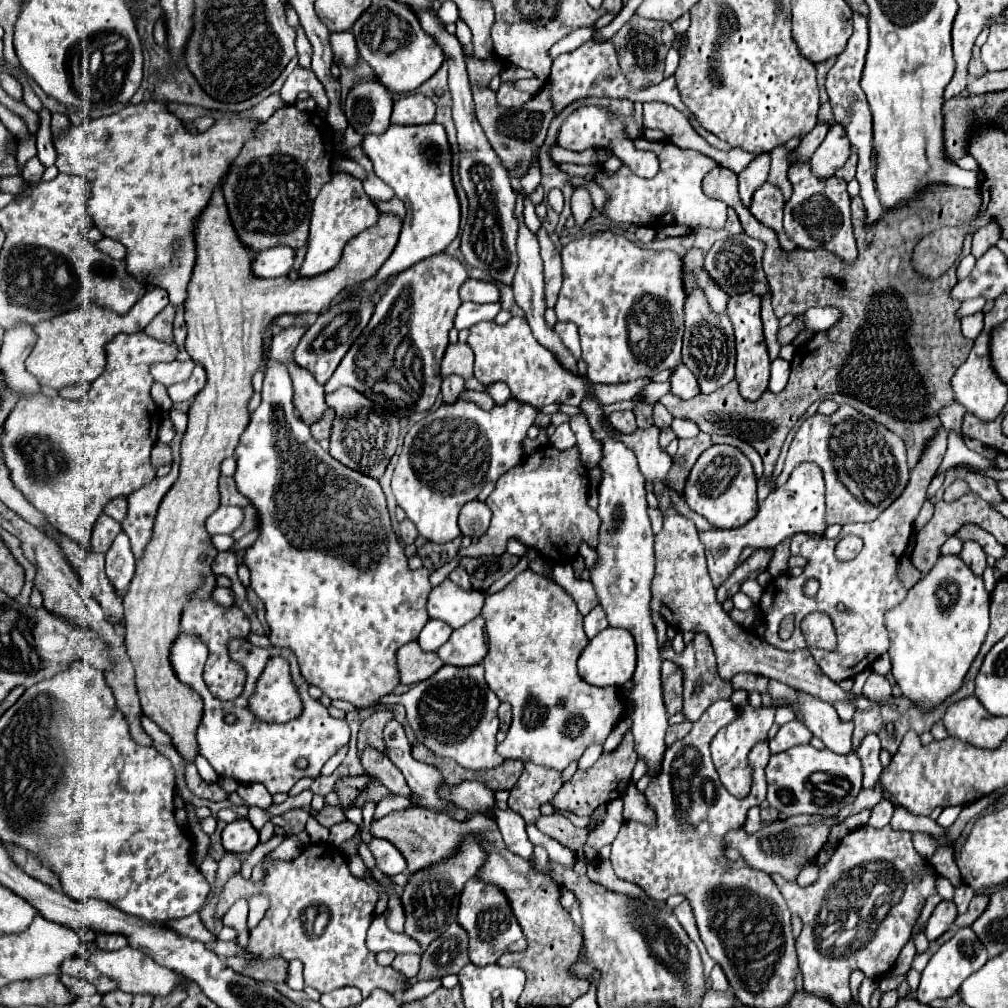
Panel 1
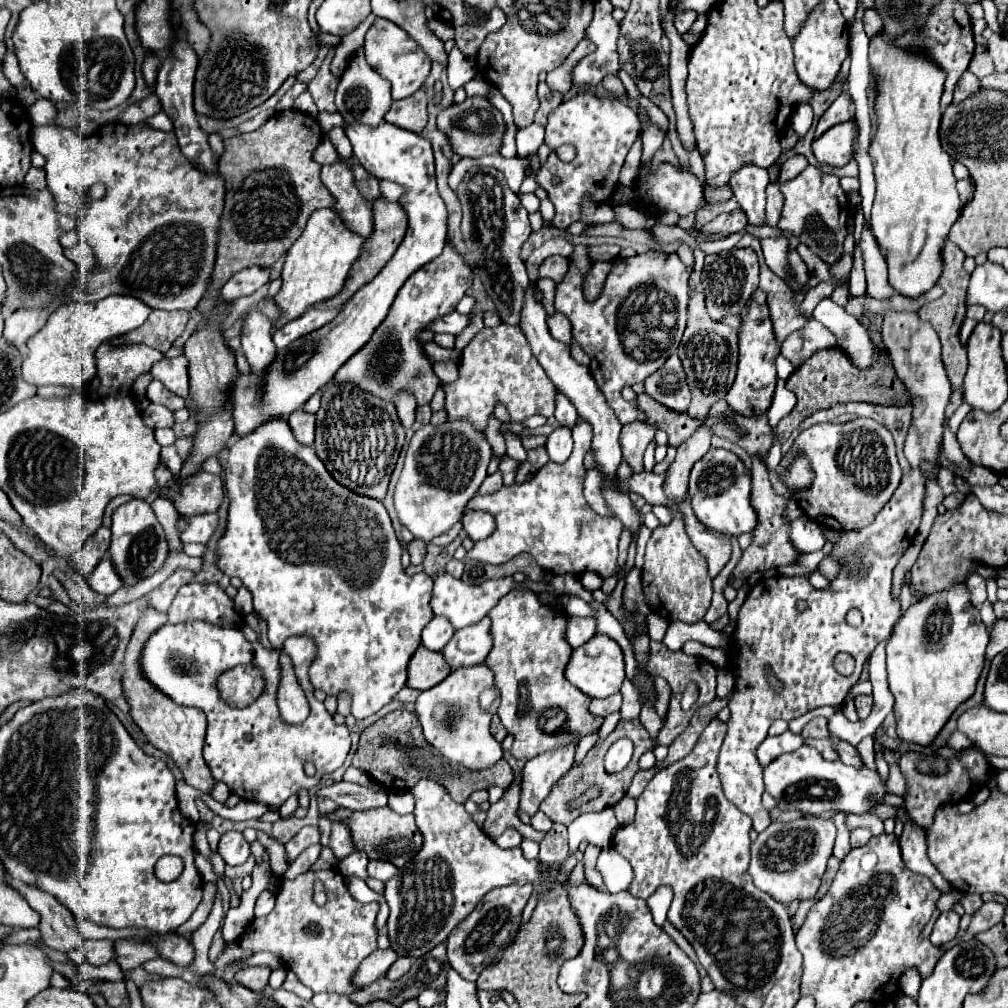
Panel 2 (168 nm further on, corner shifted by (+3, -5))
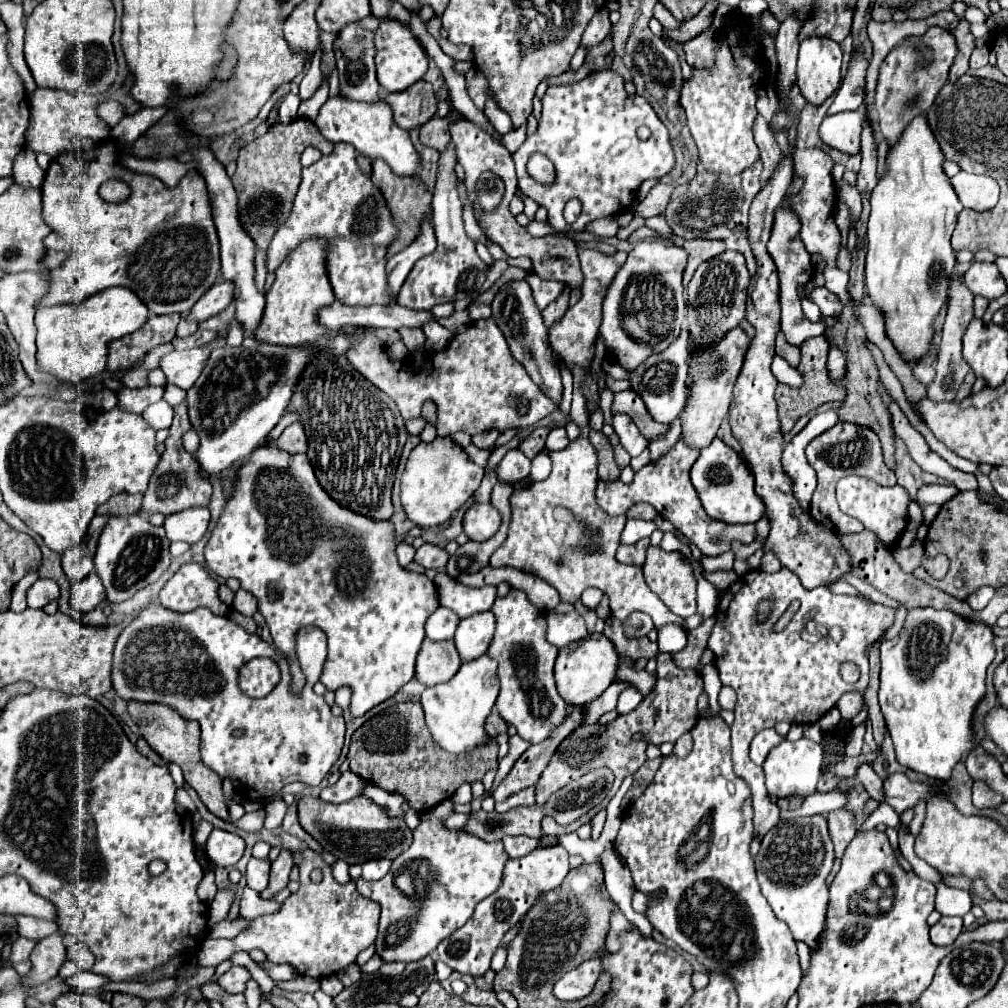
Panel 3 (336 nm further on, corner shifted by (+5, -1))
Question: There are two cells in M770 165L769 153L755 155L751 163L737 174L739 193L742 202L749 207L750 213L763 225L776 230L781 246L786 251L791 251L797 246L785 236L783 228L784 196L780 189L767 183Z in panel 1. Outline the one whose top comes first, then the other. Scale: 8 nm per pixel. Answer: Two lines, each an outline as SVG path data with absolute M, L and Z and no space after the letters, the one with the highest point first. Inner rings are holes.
M762 153L755 155L751 163L737 174L741 200L747 207L749 207L754 191L762 187L762 184L767 183L770 165L770 154Z
M764 183L762 187L757 188L749 203L750 213L763 225L776 230L781 246L786 251L791 251L793 248L797 248L797 246L796 243L790 241L790 238L785 236L783 228L784 206L785 199L782 191L770 183Z

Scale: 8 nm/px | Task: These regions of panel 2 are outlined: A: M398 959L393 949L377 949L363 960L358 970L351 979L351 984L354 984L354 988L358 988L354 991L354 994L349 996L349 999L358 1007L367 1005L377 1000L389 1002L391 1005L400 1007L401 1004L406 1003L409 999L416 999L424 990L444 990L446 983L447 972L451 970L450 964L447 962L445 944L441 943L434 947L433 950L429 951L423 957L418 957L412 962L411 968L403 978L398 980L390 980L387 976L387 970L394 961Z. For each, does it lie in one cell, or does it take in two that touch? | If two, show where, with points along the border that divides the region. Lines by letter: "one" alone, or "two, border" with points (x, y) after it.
A: two, border (385, 976), (382, 975), (358, 990)

